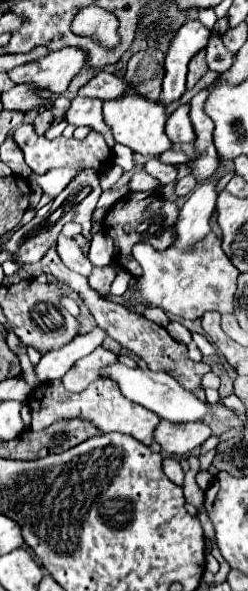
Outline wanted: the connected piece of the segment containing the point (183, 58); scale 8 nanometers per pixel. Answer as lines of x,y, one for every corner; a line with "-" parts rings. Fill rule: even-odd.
186,19
172,39
166,61
164,61
164,83
162,83
162,101
172,103
182,97
186,91
186,73
190,59
202,51
208,43
210,31
198,19

